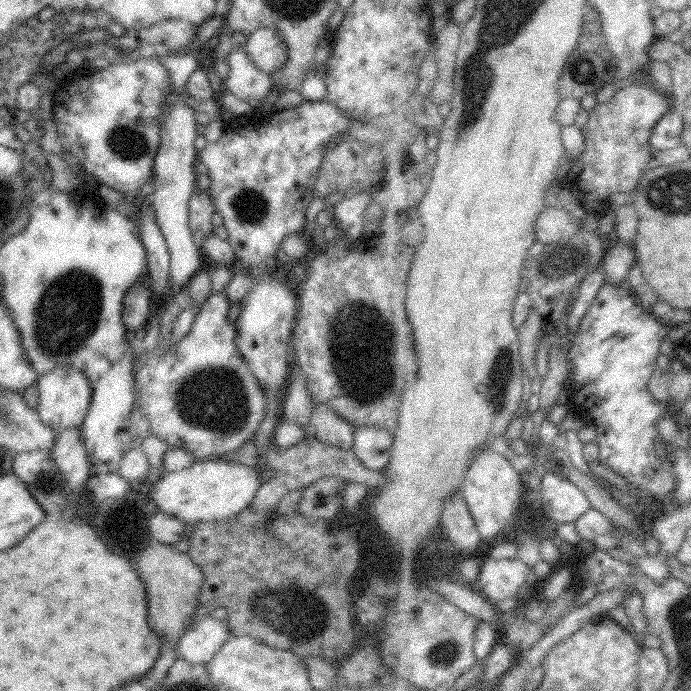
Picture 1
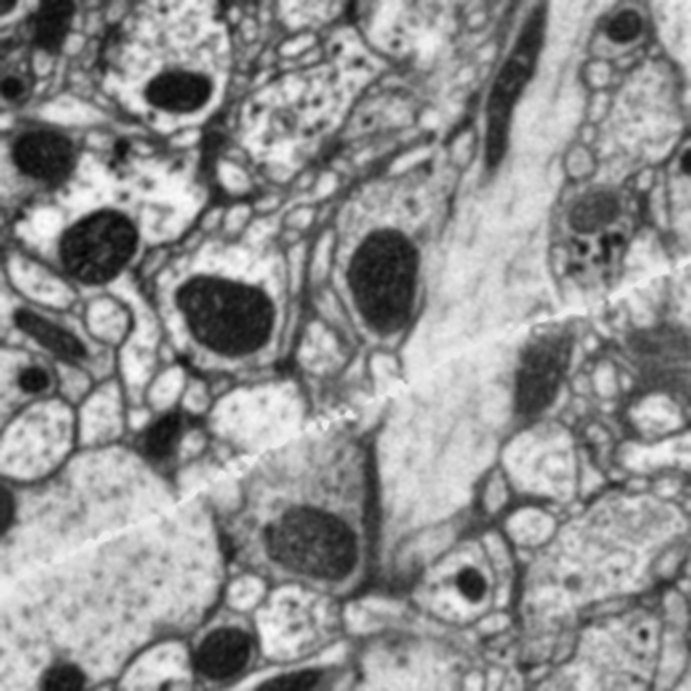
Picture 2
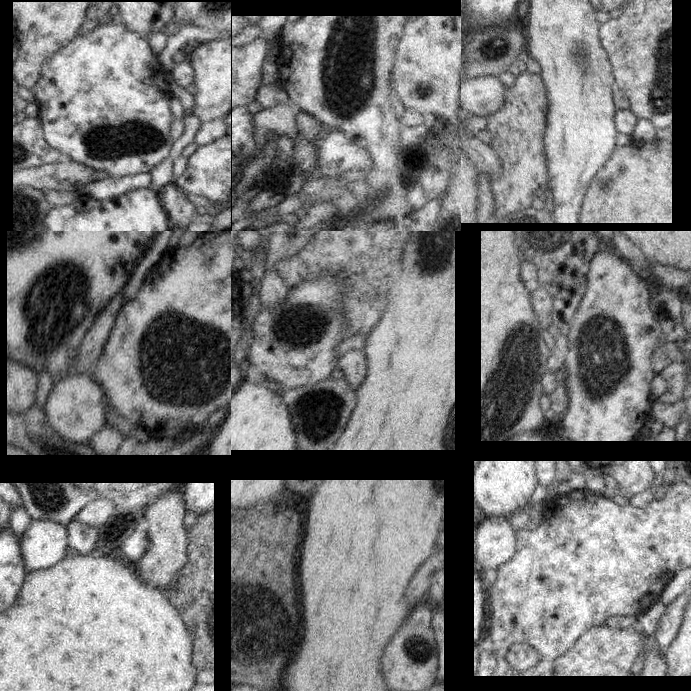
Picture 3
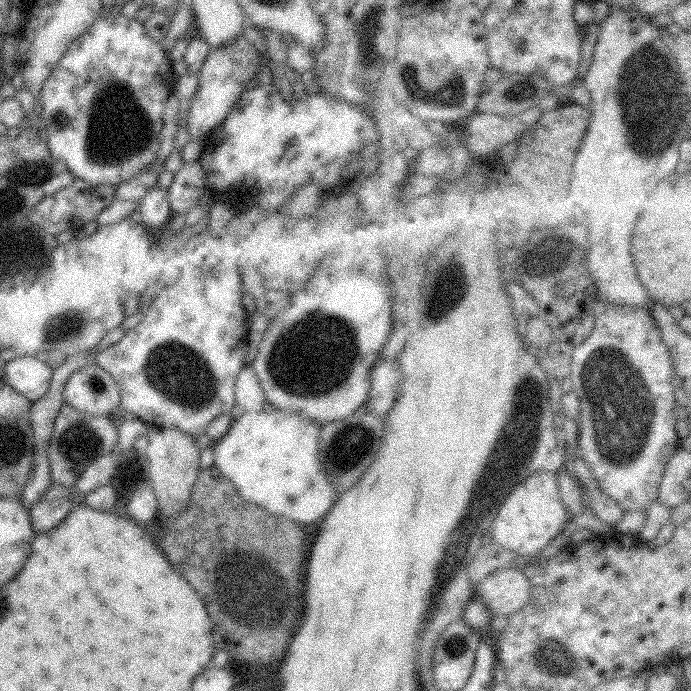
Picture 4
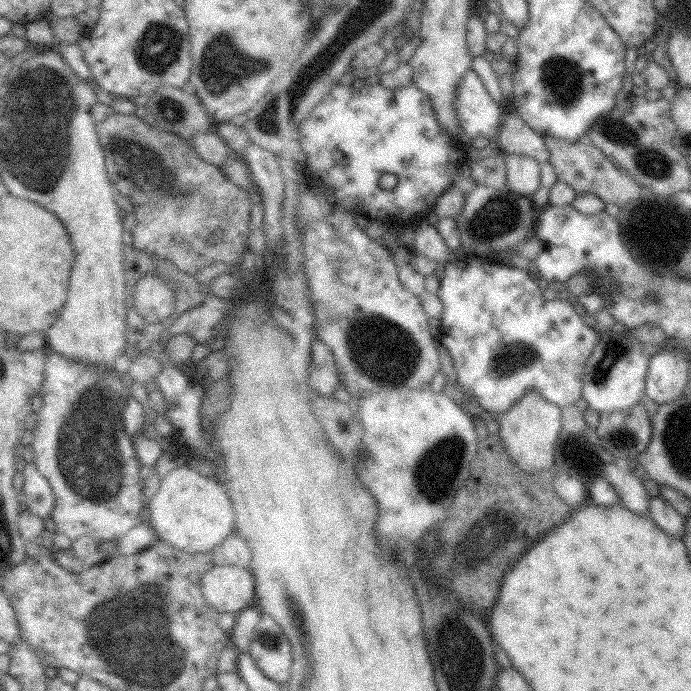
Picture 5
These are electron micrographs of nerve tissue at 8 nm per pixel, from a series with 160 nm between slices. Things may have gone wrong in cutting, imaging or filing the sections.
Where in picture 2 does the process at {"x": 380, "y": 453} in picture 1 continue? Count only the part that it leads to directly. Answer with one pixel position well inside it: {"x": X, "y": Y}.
{"x": 383, "y": 367}

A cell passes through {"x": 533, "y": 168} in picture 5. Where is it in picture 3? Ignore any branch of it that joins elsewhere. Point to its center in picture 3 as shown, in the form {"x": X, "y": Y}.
{"x": 179, "y": 210}

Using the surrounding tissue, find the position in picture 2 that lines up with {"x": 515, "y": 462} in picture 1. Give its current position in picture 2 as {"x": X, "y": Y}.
{"x": 561, "y": 416}

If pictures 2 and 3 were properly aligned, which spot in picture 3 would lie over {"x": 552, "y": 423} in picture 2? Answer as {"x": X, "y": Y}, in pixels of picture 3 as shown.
{"x": 515, "y": 429}

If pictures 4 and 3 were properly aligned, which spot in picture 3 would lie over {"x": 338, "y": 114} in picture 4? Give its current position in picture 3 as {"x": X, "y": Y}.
{"x": 332, "y": 123}

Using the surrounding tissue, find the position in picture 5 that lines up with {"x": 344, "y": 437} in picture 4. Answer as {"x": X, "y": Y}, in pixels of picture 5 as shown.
{"x": 368, "y": 426}

